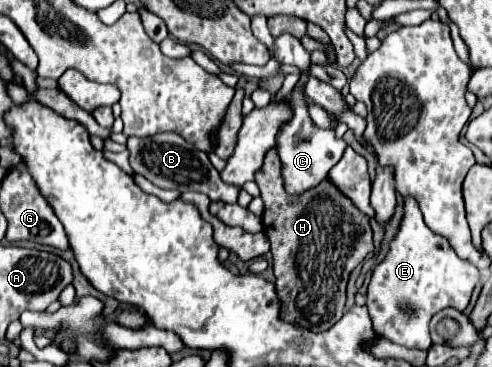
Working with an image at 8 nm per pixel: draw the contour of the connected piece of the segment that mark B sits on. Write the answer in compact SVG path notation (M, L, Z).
M160 133L152 137L128 137L126 147L130 151L130 167L134 173L144 175L150 183L162 189L178 189L178 191L200 191L208 195L212 201L236 203L238 187L228 185L220 179L218 171L210 163L208 155L198 151L192 143L184 141L176 133Z

